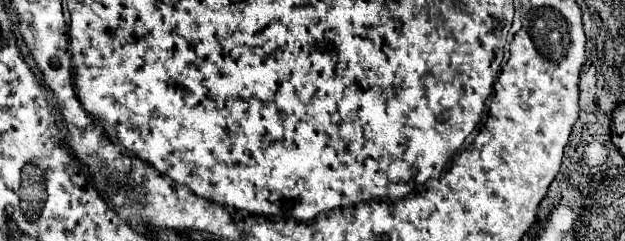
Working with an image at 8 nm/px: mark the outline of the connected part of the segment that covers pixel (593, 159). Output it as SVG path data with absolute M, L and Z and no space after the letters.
M596 137L592 139L586 147L584 147L584 159L582 159L588 167L596 167L596 165L602 165L606 163L606 147L604 143Z

